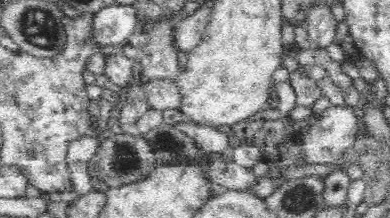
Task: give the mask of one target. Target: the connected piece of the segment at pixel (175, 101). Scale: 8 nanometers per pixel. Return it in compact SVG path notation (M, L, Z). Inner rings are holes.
M152 79L144 87L151 109L160 110L163 113L168 109L179 110L182 106L183 96L175 80Z

